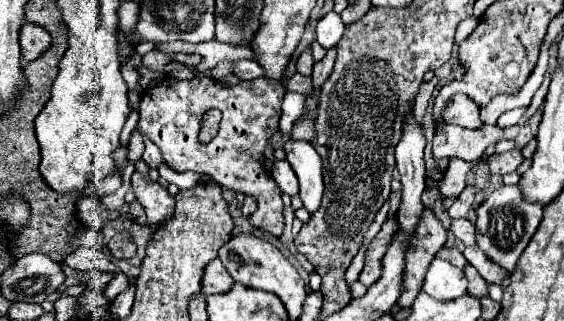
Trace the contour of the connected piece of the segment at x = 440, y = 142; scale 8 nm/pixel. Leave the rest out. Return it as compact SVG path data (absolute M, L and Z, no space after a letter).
M444 125L434 135L434 157L458 157L464 161L478 161L484 155L486 147L502 141L502 139L516 139L518 125L514 127L498 127L498 125L484 125L480 129L464 129L460 125Z

